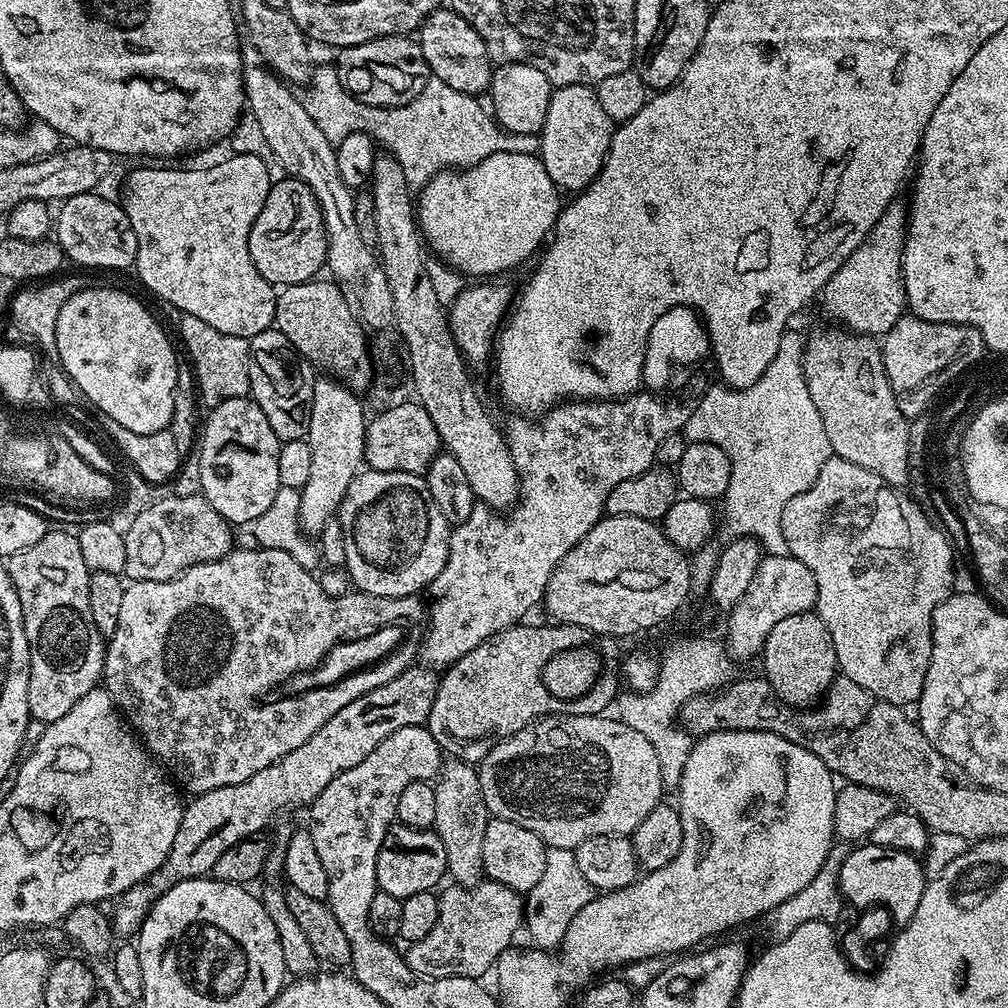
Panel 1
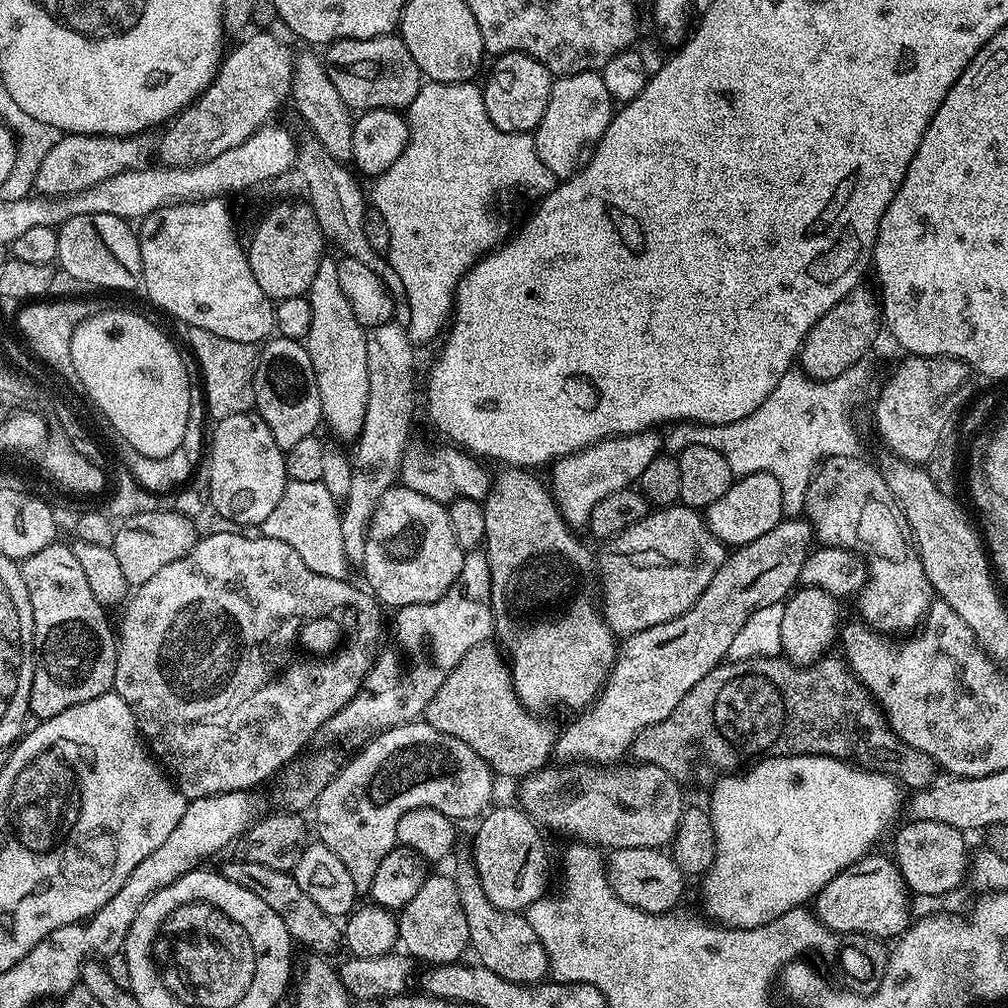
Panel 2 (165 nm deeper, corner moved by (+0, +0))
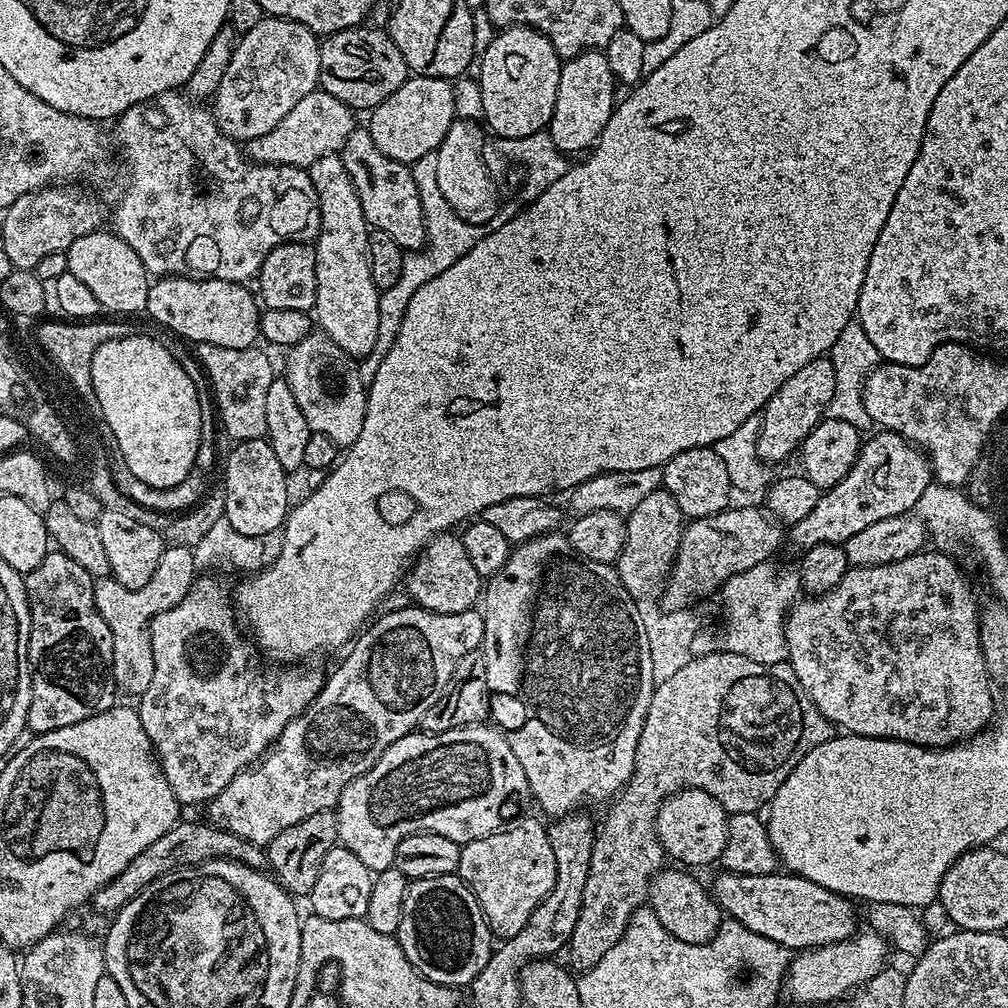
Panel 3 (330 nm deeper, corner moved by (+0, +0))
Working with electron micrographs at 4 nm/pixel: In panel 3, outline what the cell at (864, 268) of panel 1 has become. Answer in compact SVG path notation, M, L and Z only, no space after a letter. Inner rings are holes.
M821 358L806 362L798 374L786 378L782 386L772 397L768 405L759 413L760 432L756 436L756 452L765 465L773 466L779 460L795 453L804 439L825 419L828 407L836 396L836 377L838 371L831 359Z

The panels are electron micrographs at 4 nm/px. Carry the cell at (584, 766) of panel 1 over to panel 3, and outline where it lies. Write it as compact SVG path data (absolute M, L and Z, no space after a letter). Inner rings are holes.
M683 788L664 800L656 809L656 833L660 845L677 865L712 864L724 855L728 841L729 813L706 790Z

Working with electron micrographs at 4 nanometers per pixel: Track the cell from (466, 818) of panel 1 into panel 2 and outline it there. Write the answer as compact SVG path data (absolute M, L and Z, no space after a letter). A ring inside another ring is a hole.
M468 872L462 877L458 876L456 881L470 929L469 945L473 953L476 952L481 967L492 970L494 974L506 978L507 981L529 986L541 983L550 972L548 955L527 917L521 913L511 913L493 906L486 897L480 880L473 873Z

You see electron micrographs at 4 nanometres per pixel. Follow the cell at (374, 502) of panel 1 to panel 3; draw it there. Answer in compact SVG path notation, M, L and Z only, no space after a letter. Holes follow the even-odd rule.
M441 534L428 541L407 569L408 592L423 611L458 614L469 611L475 605L472 603L481 599L482 577L470 562L463 539L452 535L456 534Z

